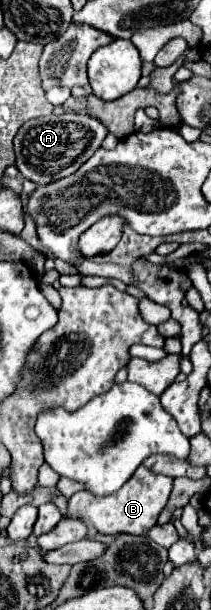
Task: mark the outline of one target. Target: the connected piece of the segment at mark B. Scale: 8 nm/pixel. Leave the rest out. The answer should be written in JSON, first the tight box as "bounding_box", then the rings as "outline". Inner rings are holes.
{"bounding_box":[68,466,172,534],"outline":[[[138,466],[138,470],[130,476],[130,482],[126,482],[118,492],[106,496],[106,498],[94,498],[88,490],[80,490],[72,494],[68,500],[68,518],[80,518],[84,522],[90,522],[100,534],[146,534],[150,526],[156,524],[158,514],[162,512],[168,496],[172,490],[172,478],[162,474],[152,474],[144,466]]]}

